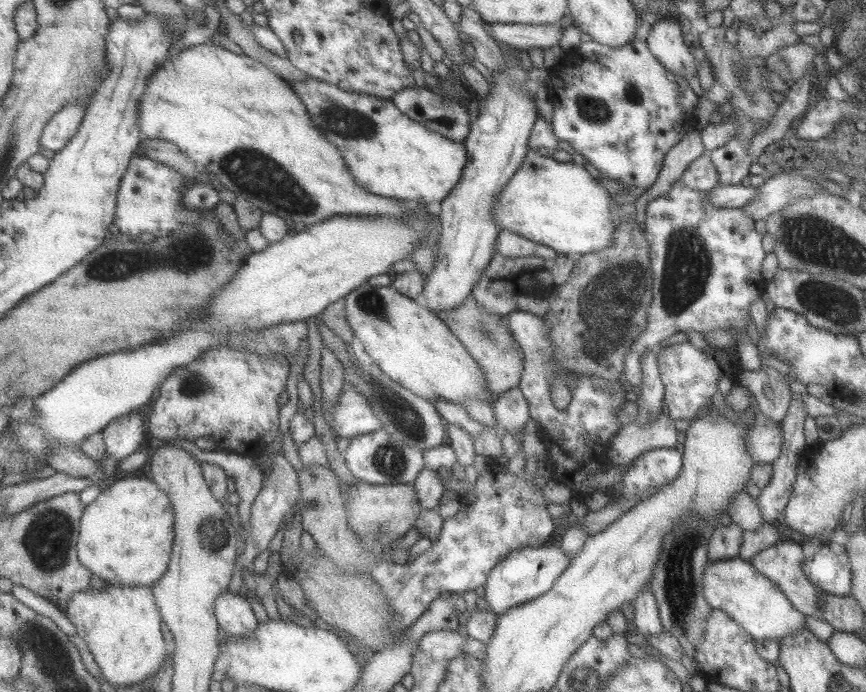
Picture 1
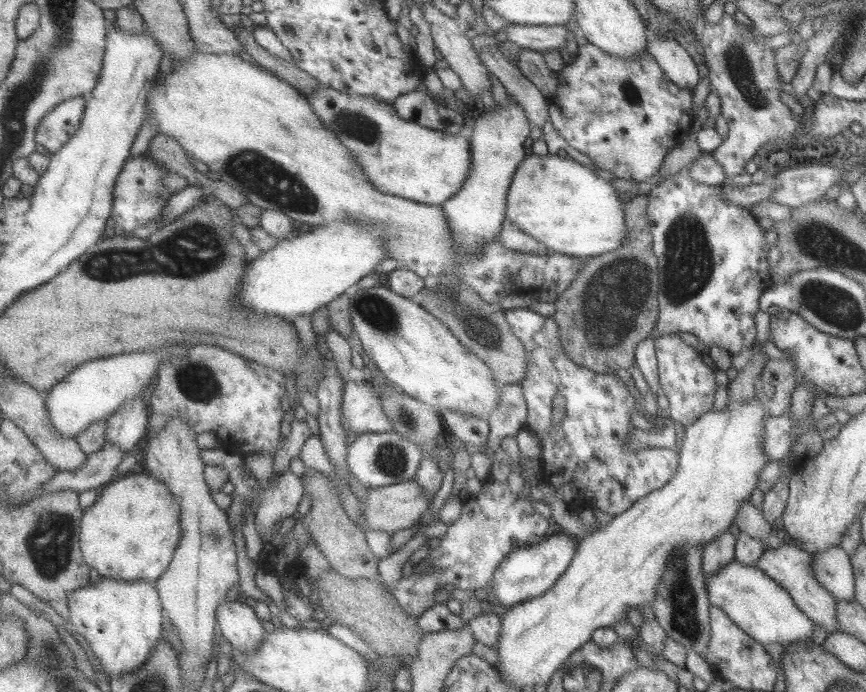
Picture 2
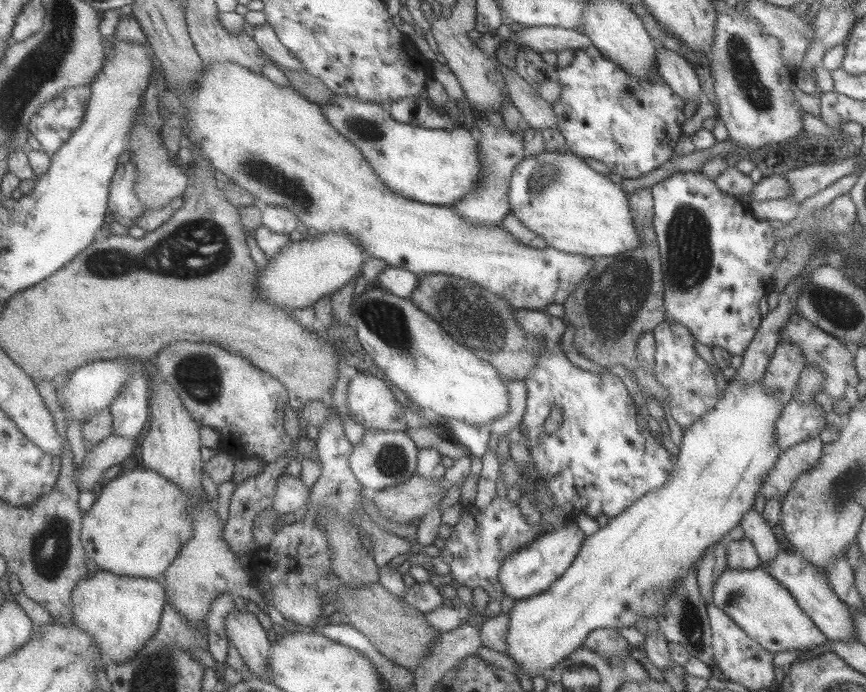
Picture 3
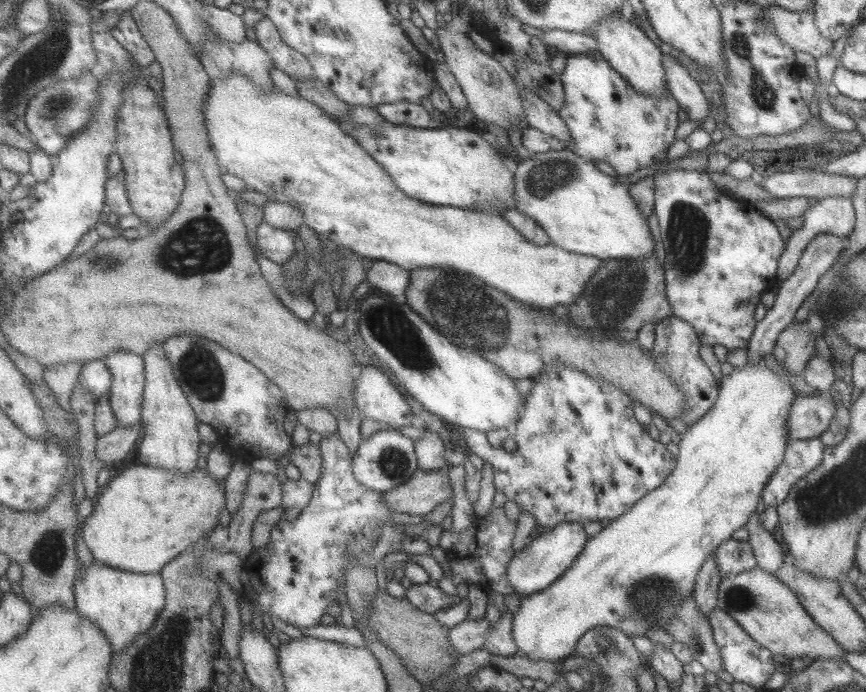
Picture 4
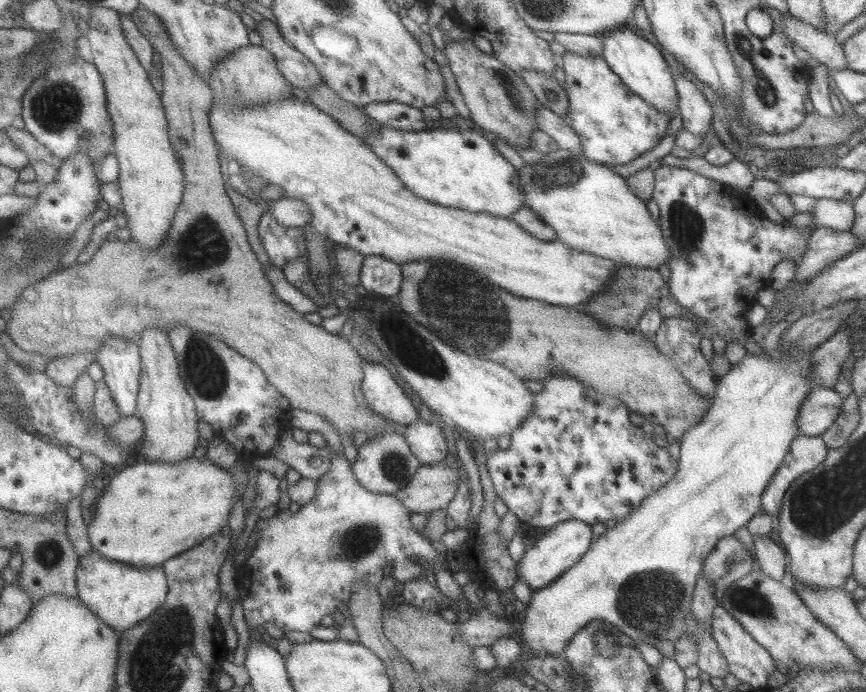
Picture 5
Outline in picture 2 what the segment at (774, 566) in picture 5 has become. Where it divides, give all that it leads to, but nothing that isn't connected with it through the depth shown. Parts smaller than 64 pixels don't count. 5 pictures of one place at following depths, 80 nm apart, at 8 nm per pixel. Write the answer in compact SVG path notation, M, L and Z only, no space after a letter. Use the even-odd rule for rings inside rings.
M749 500L739 505L733 522L738 526L741 533L745 533L751 538L756 538L763 543L764 550L769 550L769 534L771 532L770 524L763 518L760 508L749 503Z

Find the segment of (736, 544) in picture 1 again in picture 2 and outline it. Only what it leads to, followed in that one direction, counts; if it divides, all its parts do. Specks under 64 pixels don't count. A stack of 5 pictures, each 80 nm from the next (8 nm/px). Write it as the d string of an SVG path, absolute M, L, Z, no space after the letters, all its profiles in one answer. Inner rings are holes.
M726 530L717 538L702 546L701 572L703 580L713 576L720 568L732 561L734 553L734 538Z

